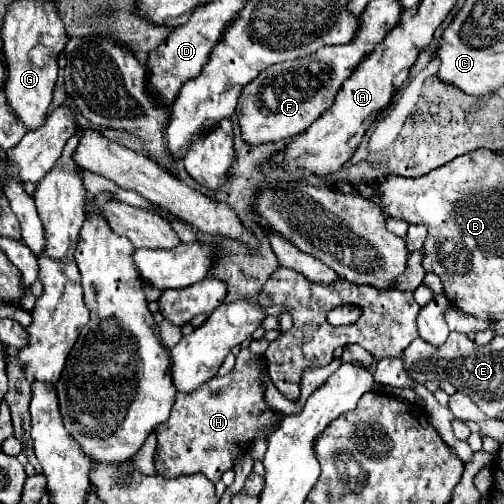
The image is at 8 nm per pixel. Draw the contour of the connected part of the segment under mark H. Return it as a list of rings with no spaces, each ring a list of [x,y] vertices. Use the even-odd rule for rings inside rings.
[[[241,349],[229,375],[209,379],[203,383],[203,387],[199,387],[199,391],[191,391],[191,395],[177,393],[177,401],[169,419],[155,429],[155,467],[159,473],[167,477],[201,473],[211,483],[217,483],[227,469],[233,469],[235,459],[249,451],[251,443],[263,429],[269,433],[277,429],[277,423],[283,419],[283,415],[271,411],[265,403],[265,363],[267,361],[261,355],[255,355],[249,349]]]

